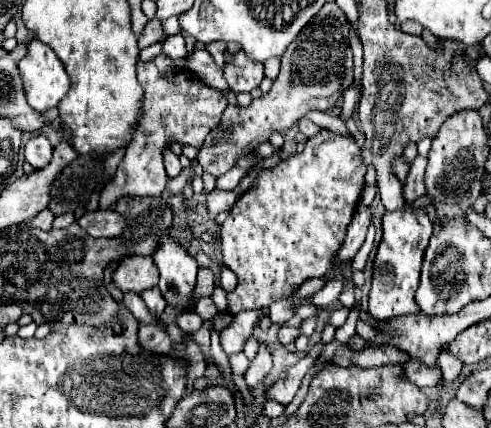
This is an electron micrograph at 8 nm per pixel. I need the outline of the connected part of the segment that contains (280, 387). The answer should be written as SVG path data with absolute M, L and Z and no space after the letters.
M323 343L313 345L303 359L287 370L287 379L279 379L267 389L267 399L279 401L281 405L287 405L295 397L297 389L300 388L301 379L307 373L307 369L317 363L317 357L321 357L321 349L323 349Z

